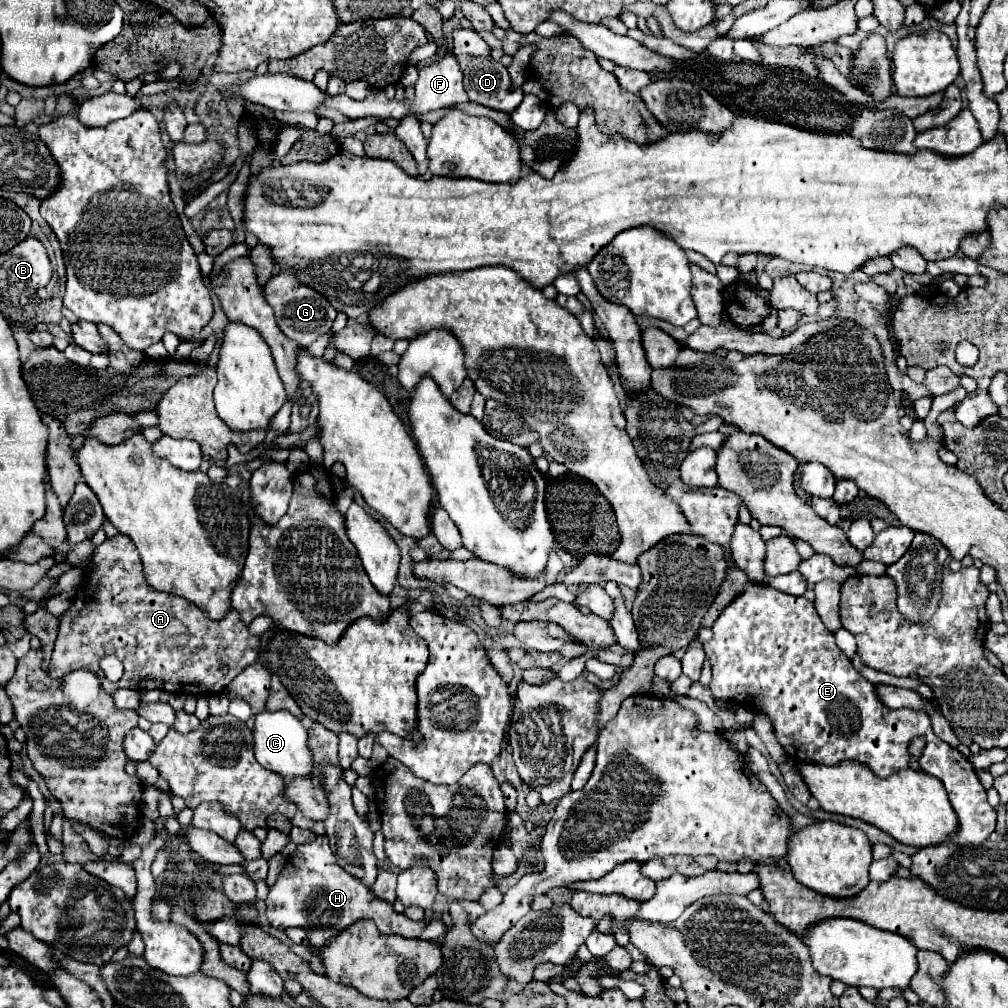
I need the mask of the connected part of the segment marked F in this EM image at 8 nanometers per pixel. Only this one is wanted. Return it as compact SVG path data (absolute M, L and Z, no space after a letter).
M444 56L438 62L420 68L416 82L416 98L410 104L414 112L424 114L464 102L468 102L468 96L462 86L460 66L452 56Z

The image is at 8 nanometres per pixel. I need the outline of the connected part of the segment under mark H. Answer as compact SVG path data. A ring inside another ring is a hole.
M318 836L310 844L302 844L286 862L270 894L266 898L266 916L268 922L286 930L290 926L300 926L308 930L308 938L316 948L322 948L326 940L334 938L340 930L348 928L360 918L372 918L380 932L384 934L402 934L406 938L416 938L428 926L428 920L410 920L406 914L400 914L392 908L390 902L378 898L372 888L368 888L356 876L348 876L344 868L338 866L334 852L328 846L328 836ZM310 928L332 928L332 934L312 934Z

